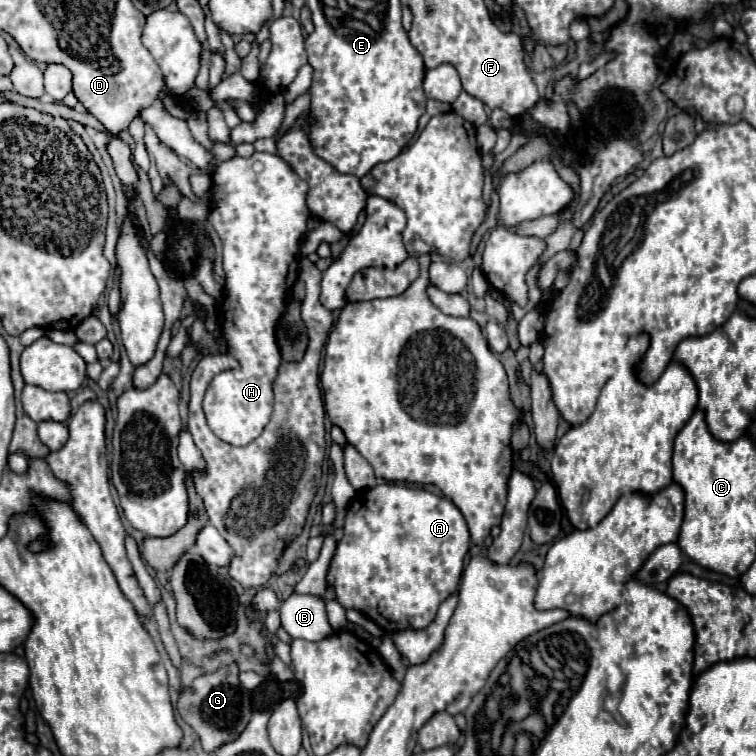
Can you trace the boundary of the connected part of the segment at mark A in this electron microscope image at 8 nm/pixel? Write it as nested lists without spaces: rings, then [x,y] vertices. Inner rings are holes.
[[[379,484],[369,490],[359,490],[349,504],[343,538],[337,544],[329,566],[327,582],[335,586],[337,600],[343,608],[355,608],[373,620],[383,632],[399,632],[425,628],[433,622],[443,600],[457,592],[463,560],[469,550],[469,530],[459,508],[445,496],[437,496],[425,488],[405,484]]]

